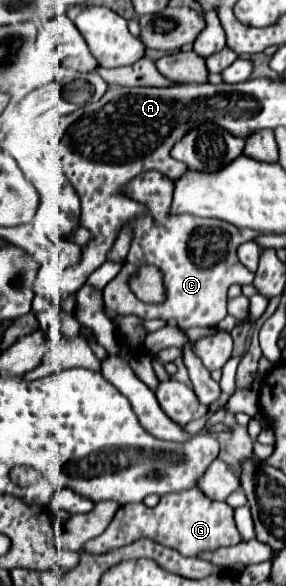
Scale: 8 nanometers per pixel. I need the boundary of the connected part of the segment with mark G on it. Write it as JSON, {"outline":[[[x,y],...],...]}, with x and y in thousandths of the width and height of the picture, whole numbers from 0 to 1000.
{"outline":[[[671,833],[650,840],[566,846],[552,863],[538,867],[517,867],[503,860],[420,863],[385,898],[350,915],[308,922],[287,932],[287,942],[322,942],[336,949],[385,942],[385,935],[448,932],[490,918],[545,922],[566,932],[622,939],[636,949],[692,949],[699,942],[741,942],[755,935],[818,932],[839,925],[839,911],[818,894],[818,867],[790,857],[734,853],[727,846],[713,846],[713,840],[699,840],[699,833]]]}

